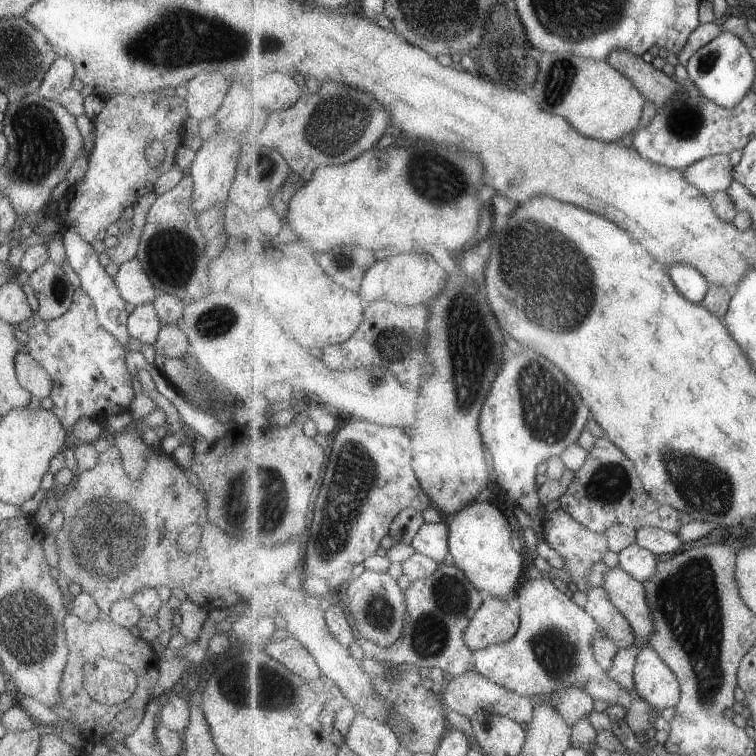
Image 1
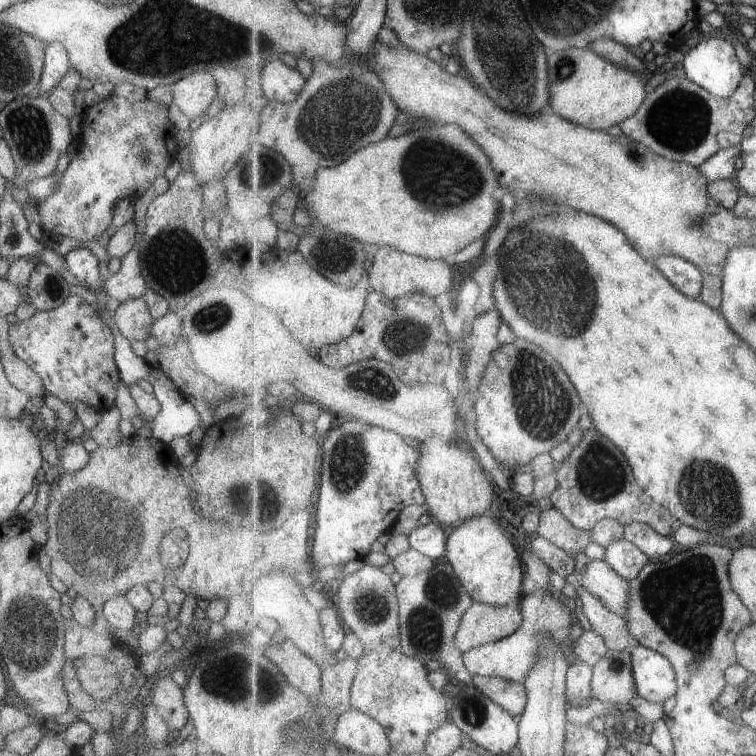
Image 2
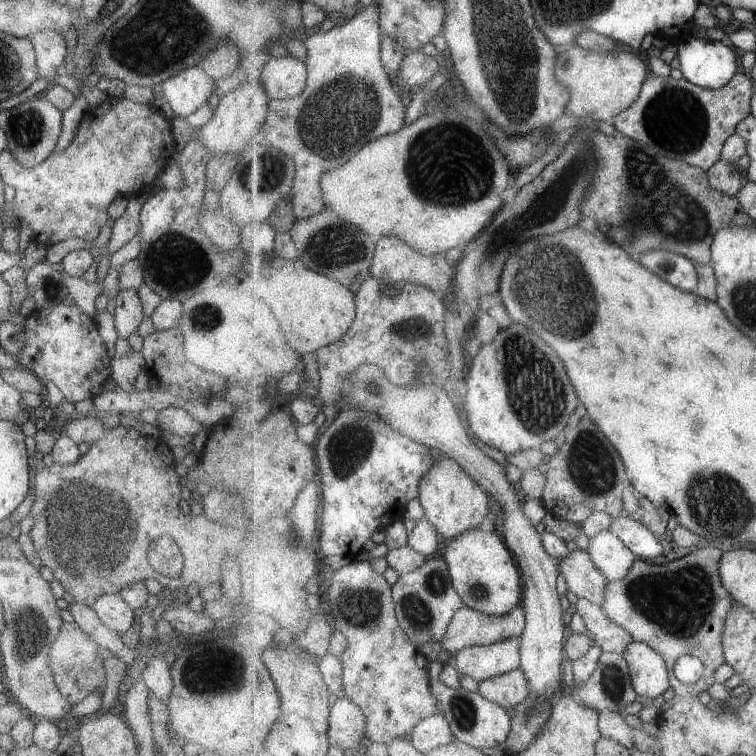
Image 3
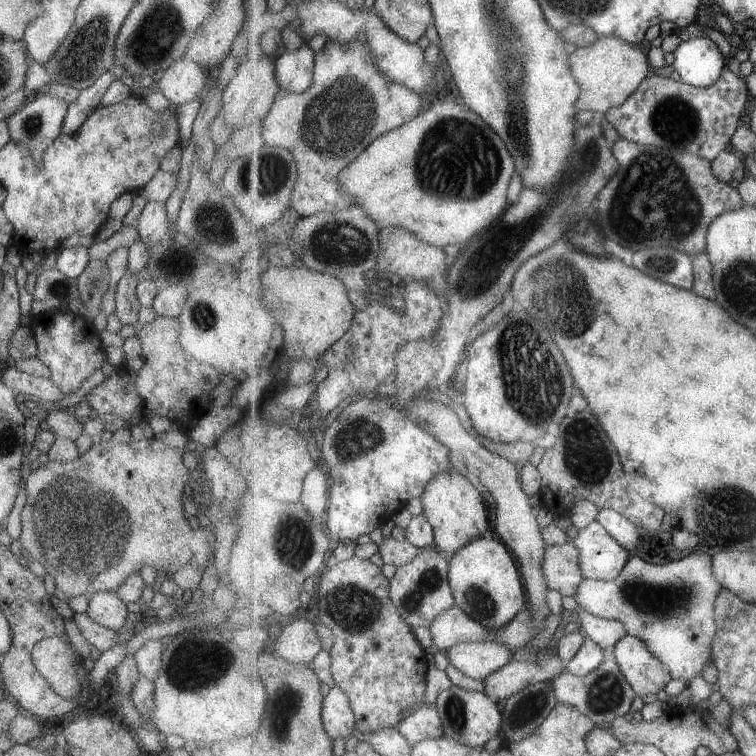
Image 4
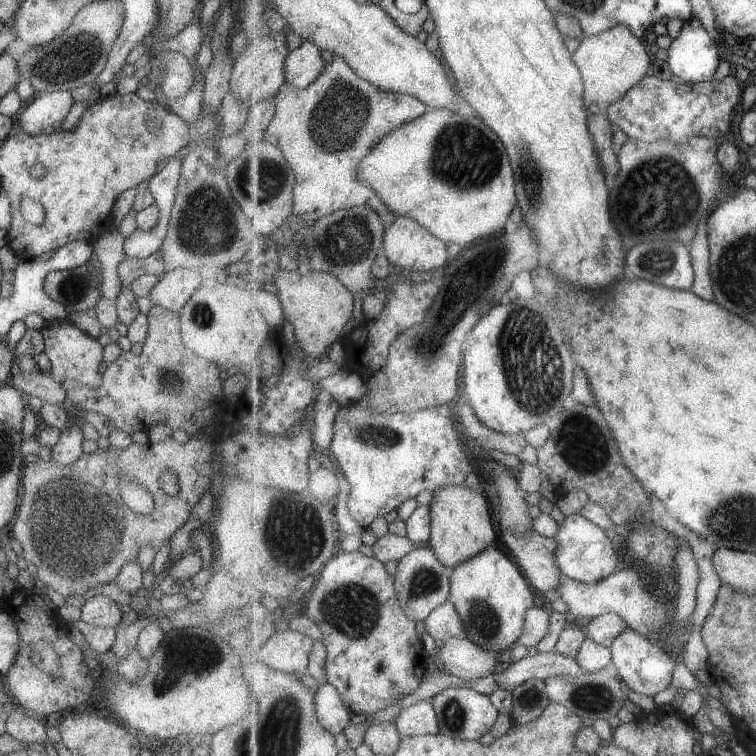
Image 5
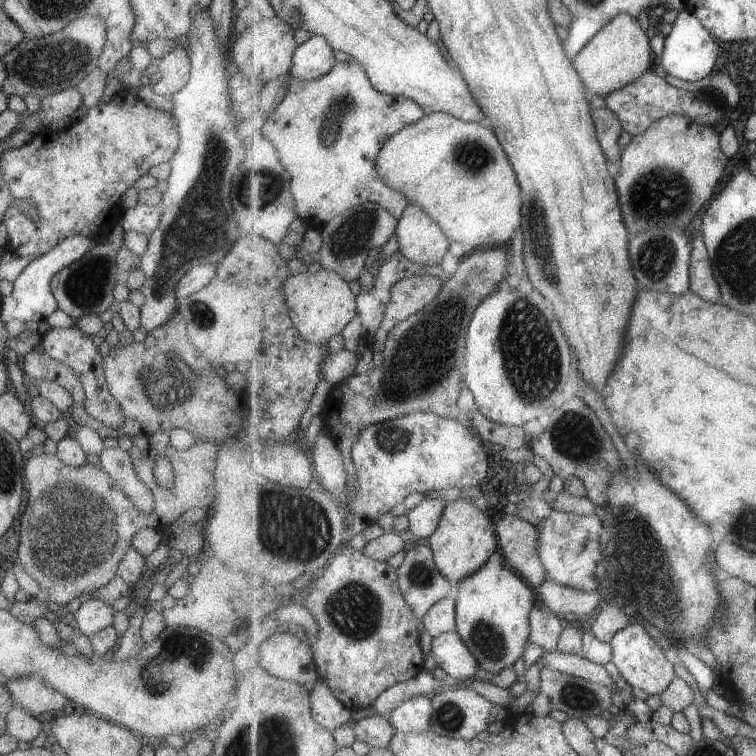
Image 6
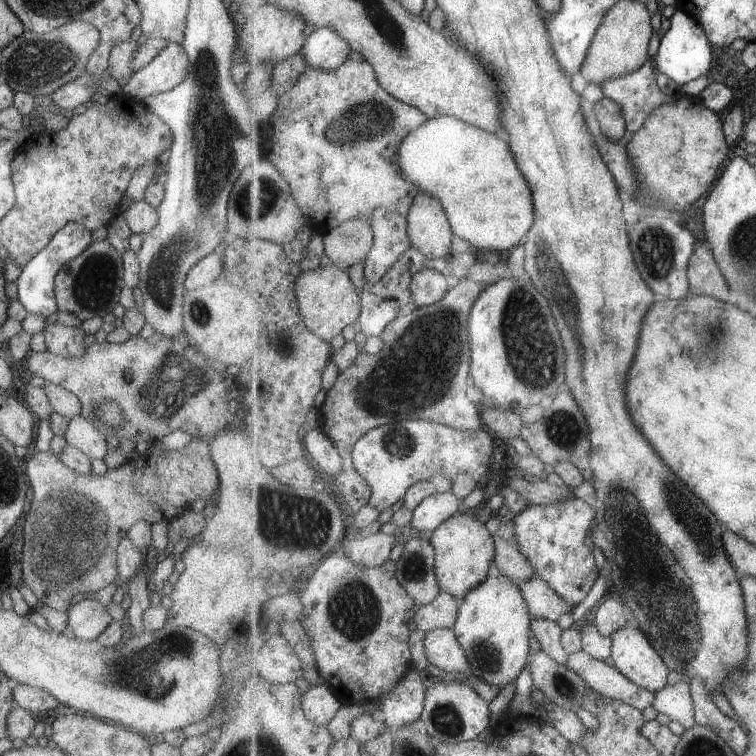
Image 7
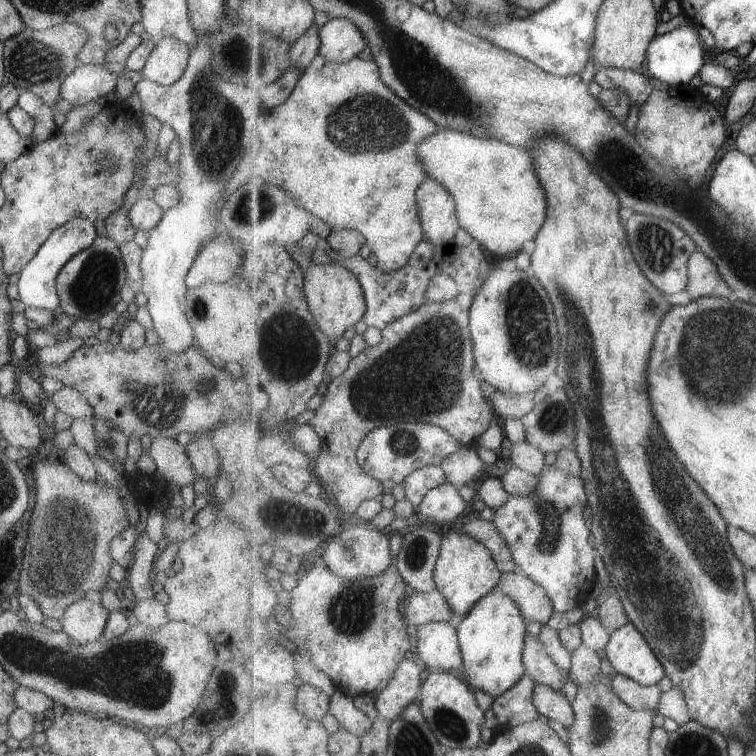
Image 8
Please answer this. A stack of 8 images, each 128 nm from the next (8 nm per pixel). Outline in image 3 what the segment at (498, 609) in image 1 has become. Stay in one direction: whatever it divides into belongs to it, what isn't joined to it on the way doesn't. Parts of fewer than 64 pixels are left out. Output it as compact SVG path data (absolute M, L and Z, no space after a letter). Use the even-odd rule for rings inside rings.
M523 605L505 616L483 614L464 606L453 616L440 644L447 654L452 652L455 656L459 650L468 647L491 645L523 636L525 628L526 612Z

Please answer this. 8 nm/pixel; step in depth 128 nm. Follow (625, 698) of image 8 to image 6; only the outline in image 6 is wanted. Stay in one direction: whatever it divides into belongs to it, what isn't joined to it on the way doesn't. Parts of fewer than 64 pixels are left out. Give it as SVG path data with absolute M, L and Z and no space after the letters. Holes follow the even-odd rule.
M559 650L546 652L541 656L540 664L541 668L549 667L554 671L581 677L594 683L601 683L608 686L613 692L619 693L615 688L615 680L609 674L609 670L604 665L594 663L583 655L562 653Z

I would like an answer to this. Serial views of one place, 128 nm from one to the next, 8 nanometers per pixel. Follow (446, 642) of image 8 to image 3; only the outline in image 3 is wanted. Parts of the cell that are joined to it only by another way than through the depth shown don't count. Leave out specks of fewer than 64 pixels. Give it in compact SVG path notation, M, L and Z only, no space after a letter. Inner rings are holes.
M521 636L511 638L491 645L476 645L459 650L455 655L455 665L457 670L469 677L472 677L478 684L488 680L493 676L500 676L521 667Z

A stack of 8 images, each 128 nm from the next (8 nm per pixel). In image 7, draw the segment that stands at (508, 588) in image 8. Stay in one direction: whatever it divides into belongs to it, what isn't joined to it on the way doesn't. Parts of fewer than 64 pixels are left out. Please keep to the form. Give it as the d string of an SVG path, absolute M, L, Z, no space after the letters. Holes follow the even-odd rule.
M539 576L517 584L528 602L532 618L543 617L552 621L559 620L563 614L567 612L571 614L575 607Z

